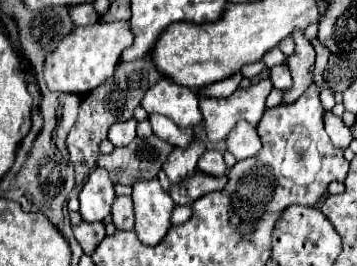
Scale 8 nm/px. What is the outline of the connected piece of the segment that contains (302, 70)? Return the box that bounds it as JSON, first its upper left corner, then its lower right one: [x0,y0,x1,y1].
[281,30,315,104]

